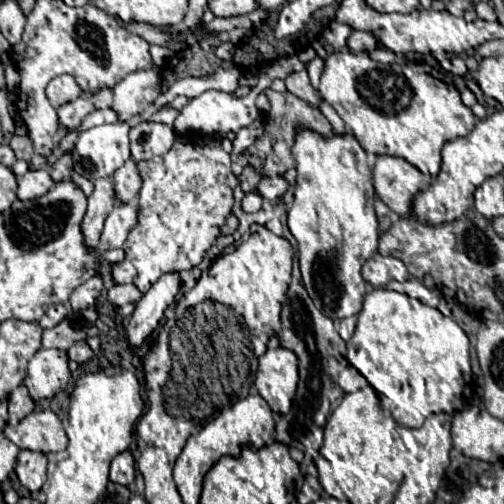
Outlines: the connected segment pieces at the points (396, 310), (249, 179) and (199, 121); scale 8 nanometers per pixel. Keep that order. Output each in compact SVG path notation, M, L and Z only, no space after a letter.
M375 289L365 295L347 361L369 381L367 387L377 391L381 407L399 425L421 427L431 413L457 413L469 403L465 387L473 379L465 331L451 317L405 293Z
M247 165L245 169L243 169L243 173L241 173L241 177L239 177L239 183L241 183L241 189L245 191L245 193L249 193L249 191L255 191L257 189L257 183L259 183L259 179L261 179L261 175L251 167L251 165Z
M205 91L203 95L191 99L191 103L187 107L181 109L181 115L175 119L175 131L179 135L187 135L187 133L205 133L211 137L225 137L229 131L237 133L241 127L247 127L255 121L255 117L259 115L259 109L255 113L255 95L247 95L247 97L233 97L231 93L223 93L223 91Z

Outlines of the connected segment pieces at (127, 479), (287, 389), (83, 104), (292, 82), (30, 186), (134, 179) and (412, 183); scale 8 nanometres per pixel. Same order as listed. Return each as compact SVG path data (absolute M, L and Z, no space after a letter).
M129 451L119 453L111 461L111 481L119 485L129 485L135 479L135 459Z
M285 347L267 349L259 357L255 387L275 413L285 415L297 389L297 357Z
M101 89L95 93L83 93L79 99L61 105L57 109L59 115L59 123L67 129L75 129L93 109L103 109L103 107L111 107L113 101L113 91L111 89Z
M303 69L303 71L299 71L299 73L289 73L289 75L285 77L285 85L287 85L287 91L291 91L293 95L301 97L303 101L307 101L307 103L313 105L313 107L319 107L321 95L311 87L307 69Z
M29 169L21 179L19 179L19 191L17 197L21 201L31 201L41 195L45 195L49 189L53 189L53 181L47 169Z
M127 161L121 169L113 173L113 189L115 189L115 199L119 203L133 203L135 197L139 195L141 189L139 181L139 171L135 161Z
M377 155L373 179L377 197L401 217L411 215L413 197L431 183L431 179L409 161L391 155Z

